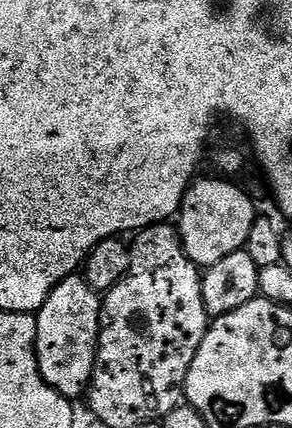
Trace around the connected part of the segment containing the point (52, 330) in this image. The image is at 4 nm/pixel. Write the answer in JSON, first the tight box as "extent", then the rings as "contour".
{"extent":[35,275,103,399],"contour":[[[82,275],[66,277],[45,299],[35,318],[37,323],[37,339],[35,340],[35,354],[41,375],[49,387],[56,389],[62,397],[68,399],[82,398],[88,392],[91,376],[95,370],[95,352],[99,349],[99,316],[103,310],[100,294],[93,287],[89,287],[87,278]]]}

